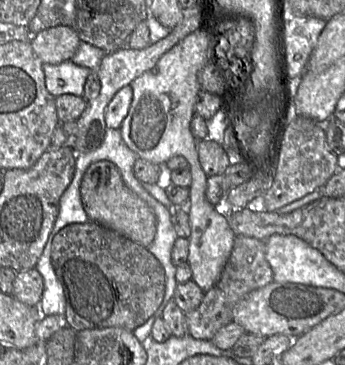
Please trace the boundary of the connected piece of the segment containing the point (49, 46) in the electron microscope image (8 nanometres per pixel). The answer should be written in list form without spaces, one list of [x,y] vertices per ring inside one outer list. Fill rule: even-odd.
[[[60,25],[31,36],[31,46],[43,64],[57,65],[71,60],[76,53],[80,38],[74,28]]]

